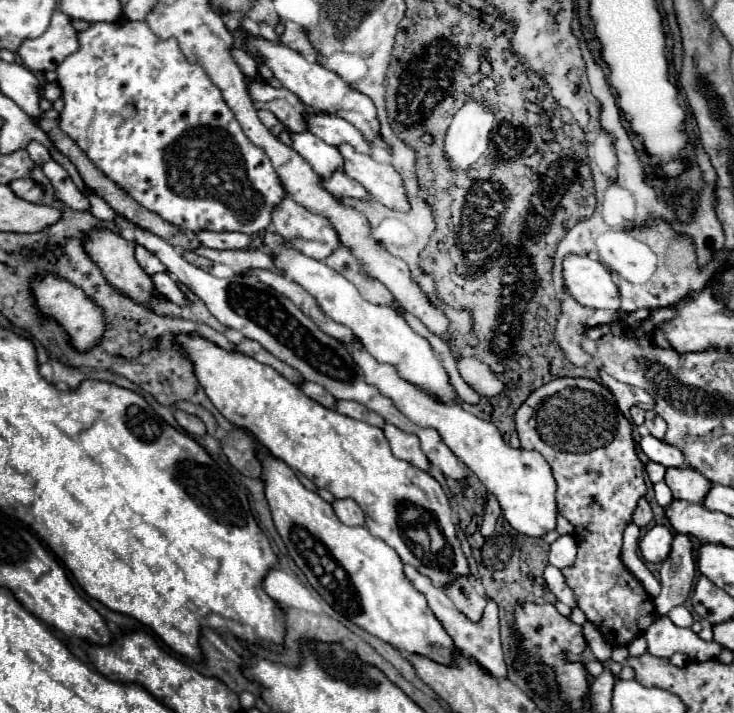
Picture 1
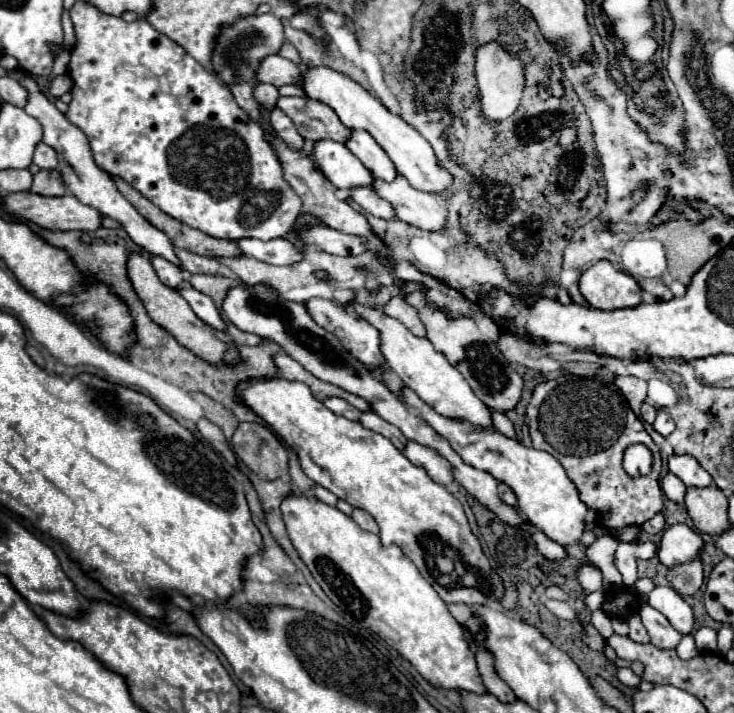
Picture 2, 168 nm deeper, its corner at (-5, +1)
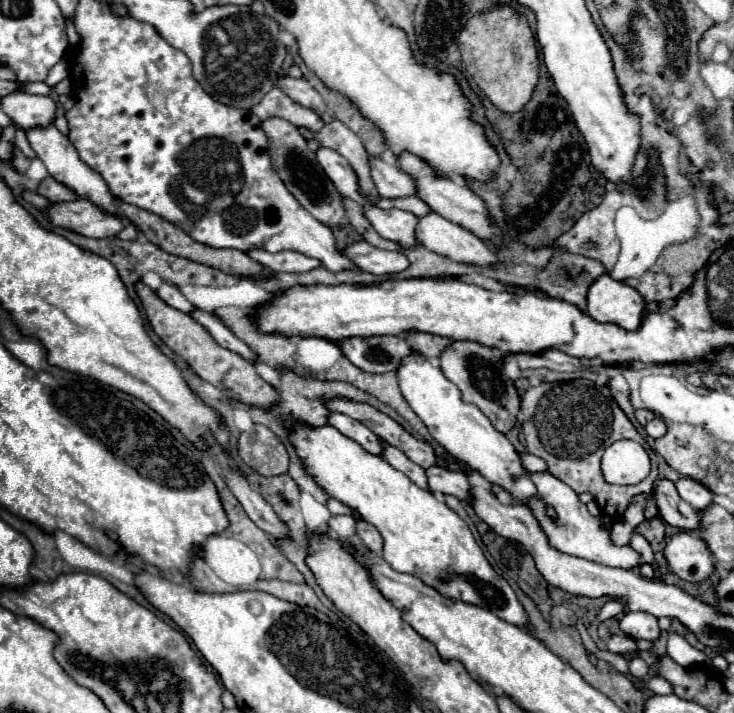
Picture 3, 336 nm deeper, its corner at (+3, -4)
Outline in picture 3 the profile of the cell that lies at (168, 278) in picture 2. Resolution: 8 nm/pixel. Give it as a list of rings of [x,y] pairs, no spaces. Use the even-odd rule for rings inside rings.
[[[162,282],[162,286],[156,290],[156,294],[168,304],[168,306],[172,306],[172,308],[176,308],[176,310],[180,310],[180,312],[192,312],[192,304],[186,300],[186,296],[174,286],[174,284],[168,284],[168,282]]]

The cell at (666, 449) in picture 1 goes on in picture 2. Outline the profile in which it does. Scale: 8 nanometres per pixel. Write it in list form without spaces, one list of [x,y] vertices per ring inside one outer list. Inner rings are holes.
[[[672,455],[668,459],[668,467],[676,477],[680,477],[684,481],[686,487],[702,489],[702,487],[710,487],[714,483],[712,477],[708,475],[708,471],[704,471],[698,465],[698,461],[690,455]]]

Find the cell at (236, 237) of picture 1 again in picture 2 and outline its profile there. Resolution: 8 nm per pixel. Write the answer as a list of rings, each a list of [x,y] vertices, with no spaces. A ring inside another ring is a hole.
[[[240,239],[236,241],[244,255],[256,257],[270,265],[292,265],[302,259],[302,251],[292,245],[288,239],[272,239],[272,241],[260,241],[260,239]]]

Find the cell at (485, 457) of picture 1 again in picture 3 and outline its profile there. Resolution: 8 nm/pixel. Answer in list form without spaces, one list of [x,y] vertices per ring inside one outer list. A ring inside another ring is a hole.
[[[526,472],[526,476],[536,486],[536,494],[526,500],[526,506],[532,510],[534,518],[538,520],[542,532],[548,536],[548,542],[554,550],[570,554],[570,556],[586,558],[586,560],[592,560],[592,562],[598,562],[604,566],[624,568],[624,570],[630,570],[630,568],[642,564],[640,554],[636,550],[632,550],[630,546],[618,548],[610,542],[610,534],[606,530],[602,530],[600,526],[606,522],[612,522],[612,520],[608,520],[608,516],[598,516],[598,518],[590,516],[586,506],[578,500],[578,494],[568,484],[564,484],[550,472]],[[548,508],[554,508],[556,516],[548,516]]]

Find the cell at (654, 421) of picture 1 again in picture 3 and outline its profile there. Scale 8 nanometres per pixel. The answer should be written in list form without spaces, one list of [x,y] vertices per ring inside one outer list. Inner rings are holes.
[[[662,418],[650,420],[650,422],[646,424],[646,434],[648,434],[650,438],[662,438],[662,436],[666,434],[666,424],[664,424],[664,420],[662,420]]]

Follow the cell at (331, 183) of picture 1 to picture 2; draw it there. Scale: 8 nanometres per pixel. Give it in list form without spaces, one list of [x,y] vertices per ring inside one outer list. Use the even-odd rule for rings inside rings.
[[[352,189],[352,195],[350,195],[366,213],[374,215],[374,217],[380,217],[380,219],[394,219],[396,217],[396,211],[394,207],[384,201],[382,197],[378,197],[372,189]]]

